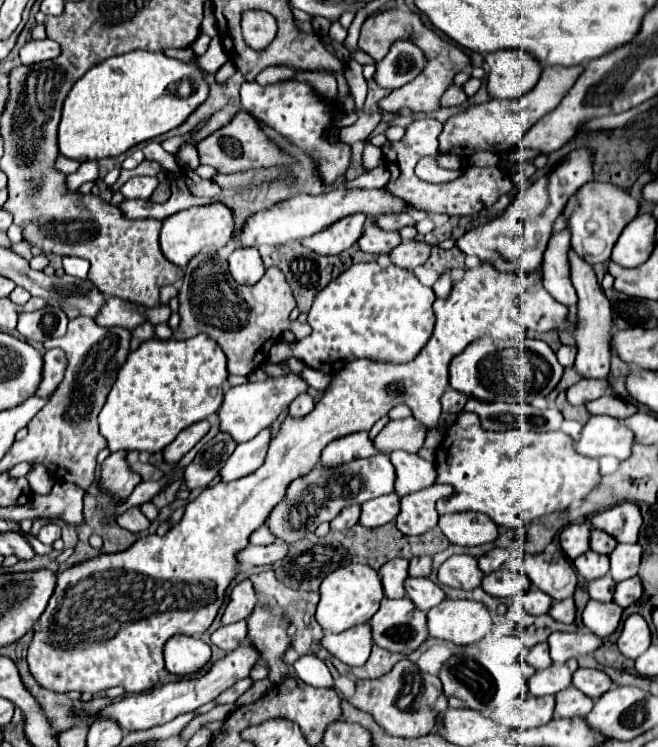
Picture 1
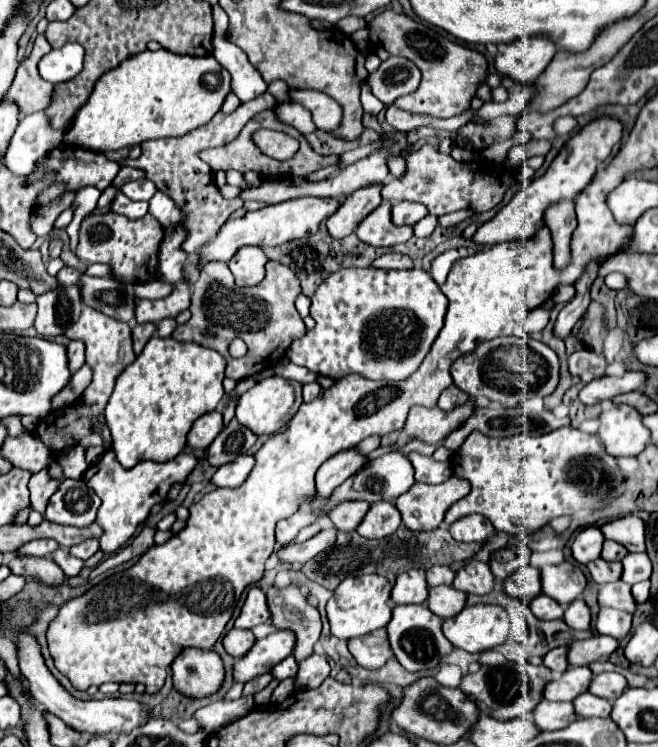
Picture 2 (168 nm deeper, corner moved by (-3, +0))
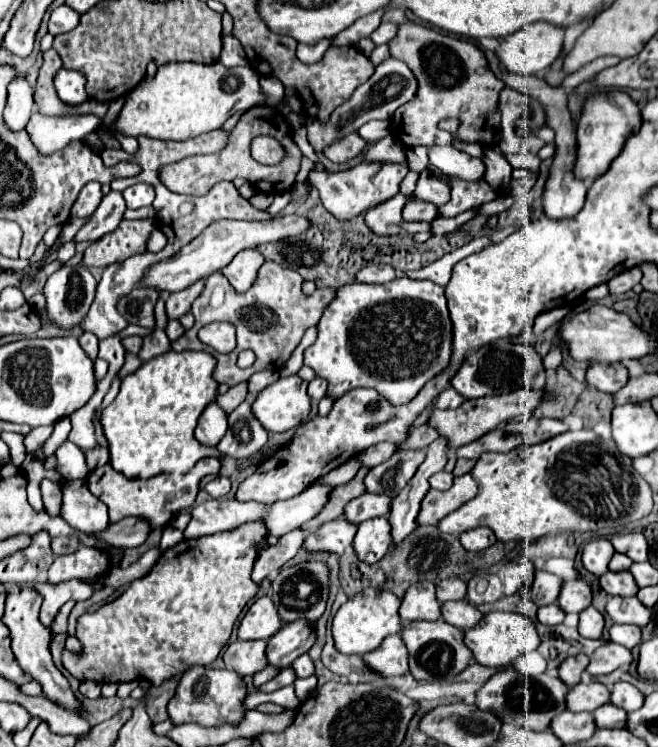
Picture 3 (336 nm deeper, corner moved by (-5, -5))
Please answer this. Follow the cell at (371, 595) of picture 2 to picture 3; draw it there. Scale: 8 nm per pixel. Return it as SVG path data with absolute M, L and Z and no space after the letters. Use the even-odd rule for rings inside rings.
M365 589L353 599L349 599L333 617L333 639L335 647L343 655L365 655L369 651L375 651L385 637L401 631L401 619L399 619L399 599L389 591L379 589Z

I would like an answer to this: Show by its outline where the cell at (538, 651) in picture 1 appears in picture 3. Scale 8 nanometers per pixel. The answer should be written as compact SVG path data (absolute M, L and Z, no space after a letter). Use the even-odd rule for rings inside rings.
M575 655L575 657L567 657L561 667L559 667L559 677L565 685L575 687L581 681L581 673L585 671L585 667L589 665L589 657L587 655Z

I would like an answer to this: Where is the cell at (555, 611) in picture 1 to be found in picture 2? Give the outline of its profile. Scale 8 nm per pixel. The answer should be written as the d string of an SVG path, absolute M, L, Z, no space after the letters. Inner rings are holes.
M583 598L573 600L573 602L565 608L563 620L565 620L565 624L571 626L573 630L587 630L587 628L589 628L591 614L589 614L589 608L587 608L587 604L583 602Z

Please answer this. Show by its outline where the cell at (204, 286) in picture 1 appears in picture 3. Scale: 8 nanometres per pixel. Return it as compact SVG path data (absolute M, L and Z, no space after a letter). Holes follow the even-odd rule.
M265 261L259 269L259 275L255 283L251 285L249 291L237 293L233 287L229 287L229 281L221 273L213 273L207 283L203 293L195 299L191 313L195 315L195 325L193 329L185 331L185 335L177 341L173 341L173 351L205 351L217 359L213 379L217 383L225 383L229 387L247 381L253 373L265 371L265 369L281 369L281 365L291 357L295 347L299 345L303 333L309 327L315 327L323 315L323 309L335 299L335 289L315 289L311 295L305 295L301 289L301 275L297 271L281 267L279 263ZM213 321L229 321L237 327L237 347L221 355L213 347L201 343L197 339L197 331L203 325L209 325ZM243 349L253 349L257 355L257 361L251 365L251 369L239 369L237 367L237 355Z

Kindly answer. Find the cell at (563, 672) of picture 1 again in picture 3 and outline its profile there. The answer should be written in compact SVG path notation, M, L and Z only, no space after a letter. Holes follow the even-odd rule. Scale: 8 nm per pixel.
M591 681L591 683L579 683L577 687L569 689L569 695L567 695L567 709L569 711L595 711L597 707L609 703L611 699L611 691L599 683L599 681Z

